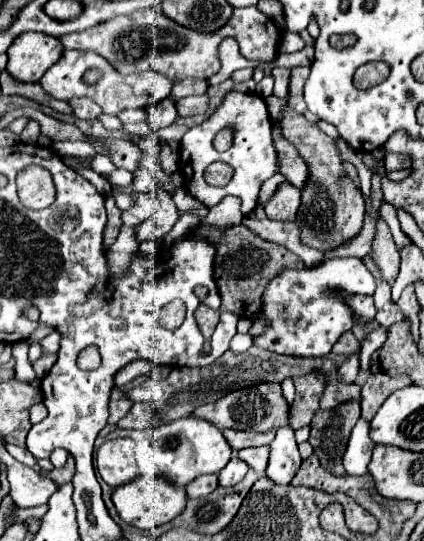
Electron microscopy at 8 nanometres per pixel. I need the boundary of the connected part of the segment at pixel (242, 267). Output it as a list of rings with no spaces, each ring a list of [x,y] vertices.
[[[244,224],[232,226],[228,230],[196,226],[190,230],[190,234],[202,236],[216,244],[218,254],[214,260],[214,278],[218,282],[222,306],[224,306],[224,312],[236,314],[240,318],[252,318],[252,316],[260,314],[262,294],[272,278],[276,278],[284,270],[302,270],[304,268],[304,262],[296,254],[292,254],[284,246],[278,246],[274,242],[260,238],[256,232],[246,228]]]

